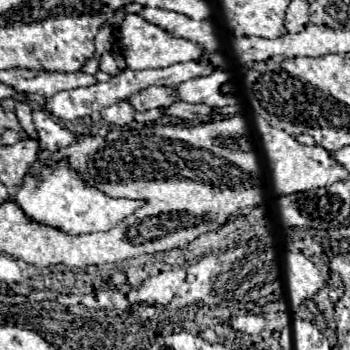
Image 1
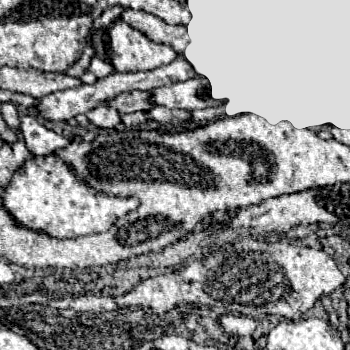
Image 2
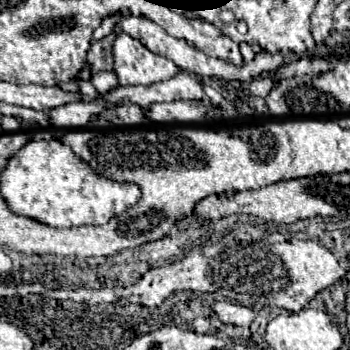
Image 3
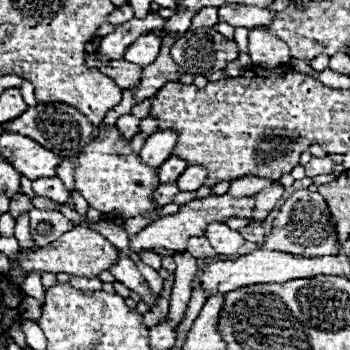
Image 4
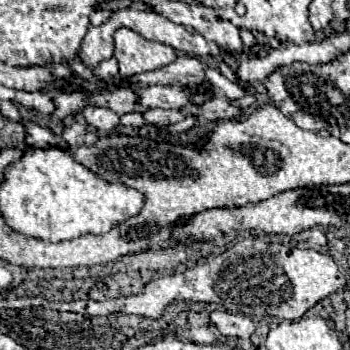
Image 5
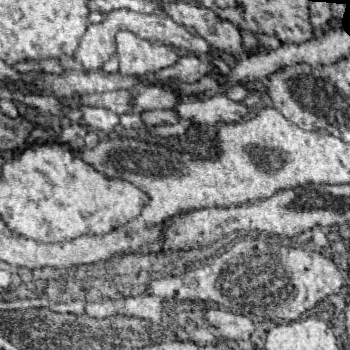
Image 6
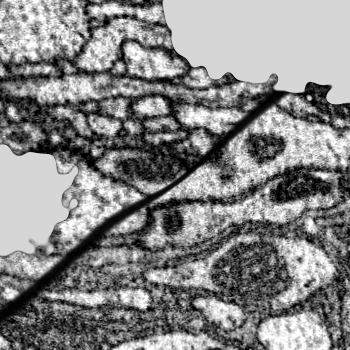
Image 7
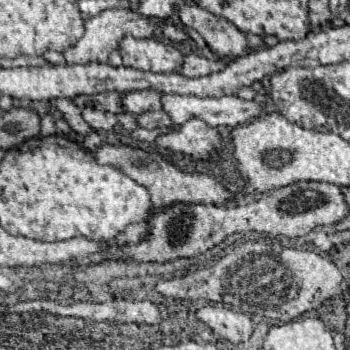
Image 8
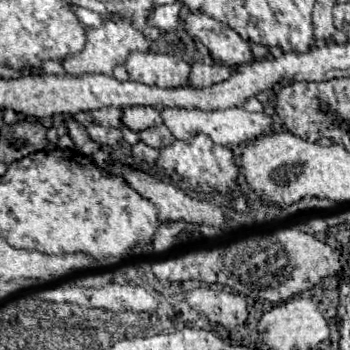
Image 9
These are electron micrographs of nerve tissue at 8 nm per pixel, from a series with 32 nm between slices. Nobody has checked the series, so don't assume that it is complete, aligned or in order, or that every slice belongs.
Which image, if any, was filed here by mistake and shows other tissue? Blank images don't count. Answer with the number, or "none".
4

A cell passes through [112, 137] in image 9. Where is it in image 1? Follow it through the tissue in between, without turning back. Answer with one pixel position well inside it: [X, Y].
[121, 115]

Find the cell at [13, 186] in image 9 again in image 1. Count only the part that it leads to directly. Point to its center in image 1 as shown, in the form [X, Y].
[57, 196]

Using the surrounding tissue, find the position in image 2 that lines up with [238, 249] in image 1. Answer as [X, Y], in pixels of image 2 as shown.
[217, 253]

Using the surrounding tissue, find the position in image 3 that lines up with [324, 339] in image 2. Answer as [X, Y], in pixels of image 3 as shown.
[323, 332]

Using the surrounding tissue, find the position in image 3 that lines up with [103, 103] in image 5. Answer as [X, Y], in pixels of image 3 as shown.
[104, 117]

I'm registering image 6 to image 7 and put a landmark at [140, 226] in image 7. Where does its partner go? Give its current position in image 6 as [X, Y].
[148, 237]

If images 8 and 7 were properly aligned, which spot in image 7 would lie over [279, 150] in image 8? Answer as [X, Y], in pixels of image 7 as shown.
[271, 138]

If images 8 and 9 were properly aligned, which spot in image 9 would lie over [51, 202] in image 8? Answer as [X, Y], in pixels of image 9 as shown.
[55, 213]

